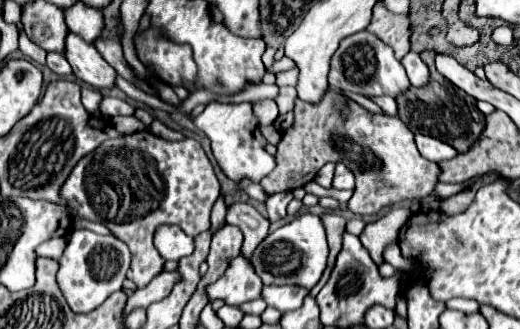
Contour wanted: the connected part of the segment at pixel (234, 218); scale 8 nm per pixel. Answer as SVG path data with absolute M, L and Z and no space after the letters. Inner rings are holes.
M234 203L234 205L228 205L226 223L228 223L228 225L236 225L236 227L242 229L242 233L244 233L242 255L244 255L246 261L250 263L256 247L258 247L258 245L266 239L266 235L268 235L268 225L270 225L270 221L268 221L266 217L262 217L250 203Z

